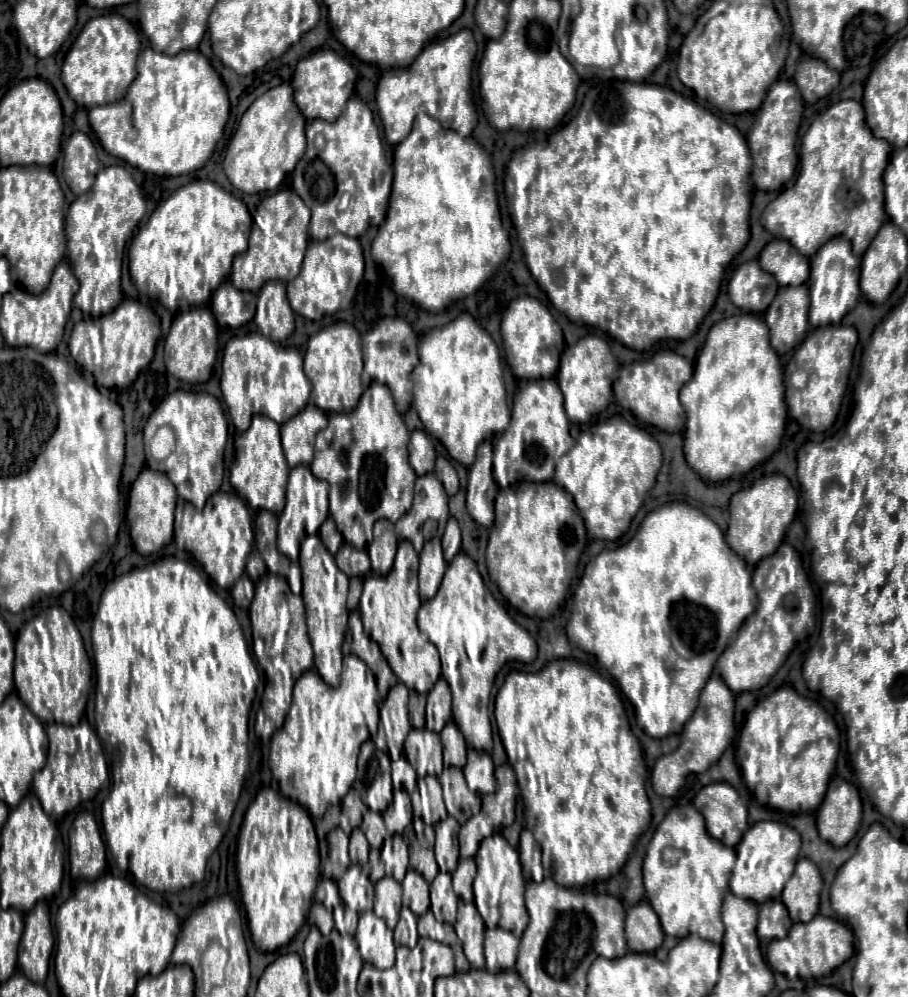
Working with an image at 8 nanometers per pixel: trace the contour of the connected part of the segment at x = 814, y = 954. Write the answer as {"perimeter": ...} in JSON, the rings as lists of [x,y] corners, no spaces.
{"perimeter":[[[816,916],[812,922],[798,922],[790,928],[788,936],[782,940],[772,940],[768,944],[768,964],[772,970],[784,974],[788,980],[796,978],[822,978],[830,974],[834,968],[842,966],[854,952],[854,936],[852,932],[842,924],[826,916]]]}

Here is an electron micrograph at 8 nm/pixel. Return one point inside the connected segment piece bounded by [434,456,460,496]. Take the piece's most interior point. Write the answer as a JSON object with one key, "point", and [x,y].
{"point":[444,471]}

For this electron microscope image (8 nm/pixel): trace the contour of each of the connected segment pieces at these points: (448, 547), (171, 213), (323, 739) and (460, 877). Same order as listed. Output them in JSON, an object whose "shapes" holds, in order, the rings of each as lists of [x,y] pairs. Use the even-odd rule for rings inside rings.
{"shapes":[[[[452,516],[448,520],[446,532],[442,536],[442,548],[444,548],[446,562],[452,562],[452,558],[460,552],[460,528],[458,528],[456,518],[452,518]]],[[[194,180],[178,188],[166,202],[162,202],[152,212],[146,226],[140,228],[140,232],[134,236],[128,248],[130,276],[140,294],[150,296],[152,300],[158,300],[170,312],[178,310],[178,302],[182,302],[182,306],[188,306],[188,308],[206,304],[212,292],[216,290],[216,286],[220,286],[228,278],[234,256],[248,250],[250,230],[252,230],[252,216],[246,204],[238,196],[226,192],[216,182]]],[[[349,655],[343,658],[341,680],[336,688],[328,686],[316,670],[308,670],[296,680],[284,726],[271,740],[269,766],[280,792],[302,804],[312,818],[322,818],[328,806],[338,804],[346,796],[356,778],[360,746],[378,728],[376,679],[361,659]]],[[[460,858],[456,872],[452,874],[454,880],[454,892],[464,900],[472,902],[472,882],[476,876],[476,862],[472,858]]]]}

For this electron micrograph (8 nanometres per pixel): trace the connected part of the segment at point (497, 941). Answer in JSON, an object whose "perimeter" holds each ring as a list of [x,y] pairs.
{"perimeter":[[[502,928],[486,930],[484,954],[486,954],[486,970],[490,974],[498,974],[502,970],[512,970],[516,964],[520,940]]]}

